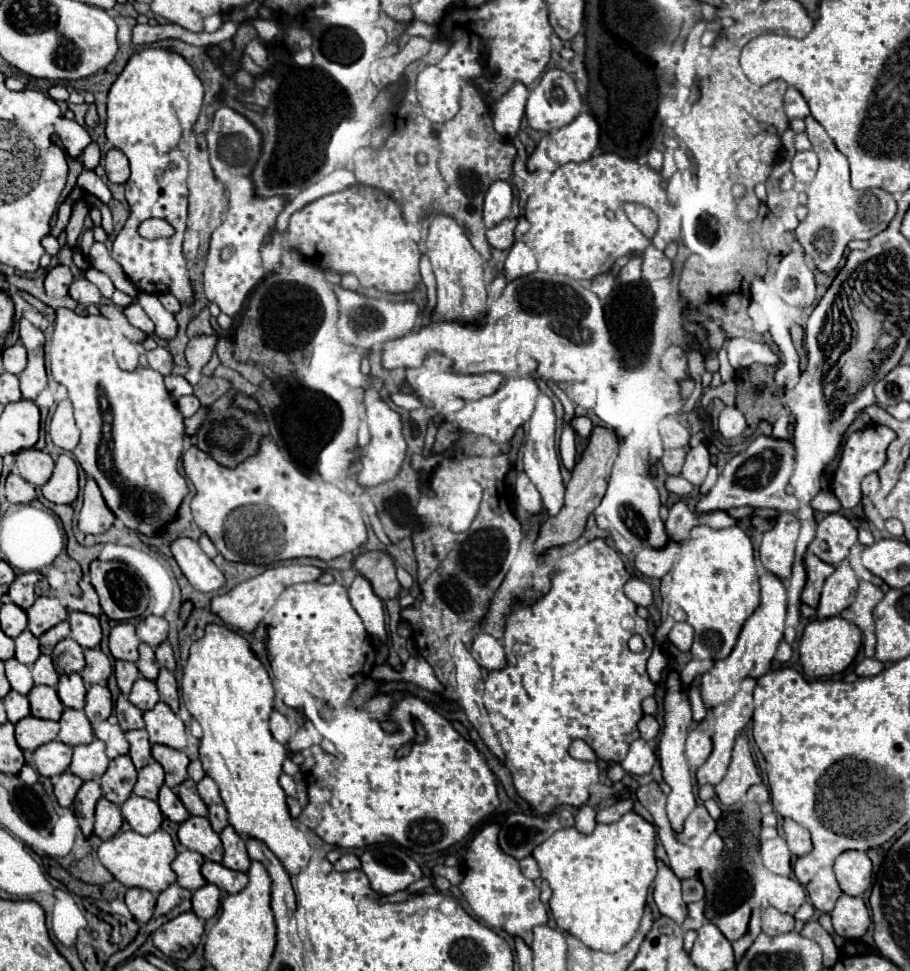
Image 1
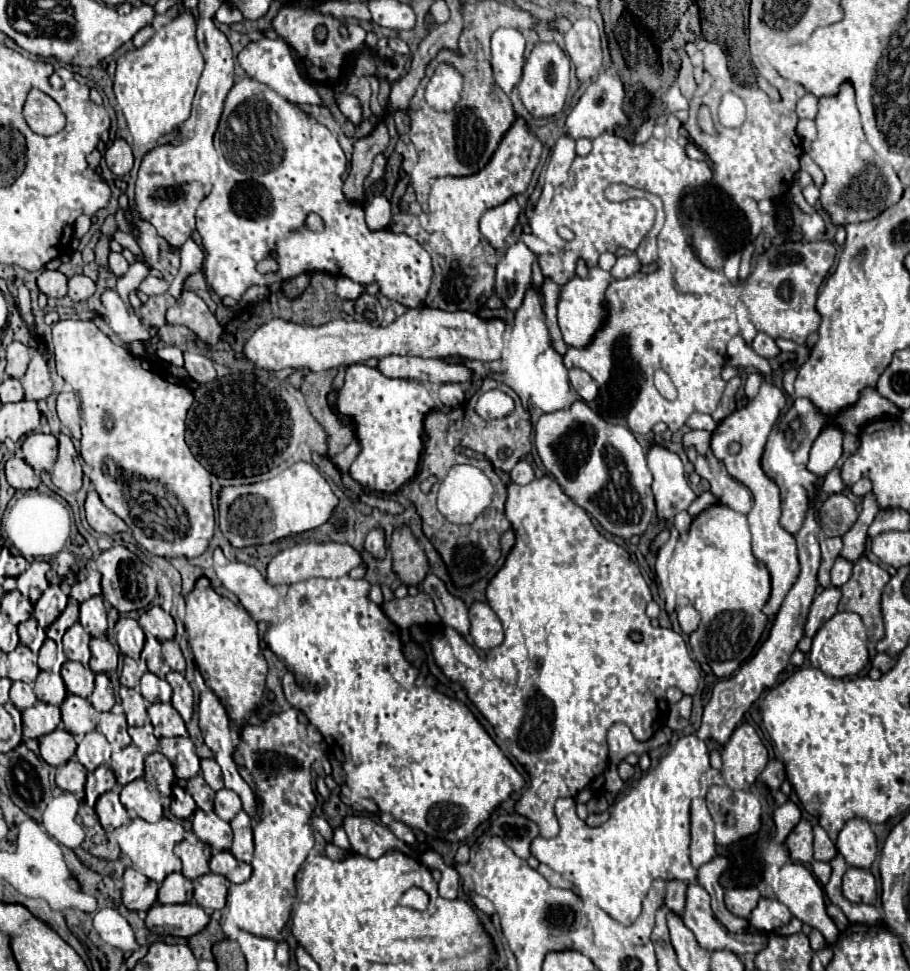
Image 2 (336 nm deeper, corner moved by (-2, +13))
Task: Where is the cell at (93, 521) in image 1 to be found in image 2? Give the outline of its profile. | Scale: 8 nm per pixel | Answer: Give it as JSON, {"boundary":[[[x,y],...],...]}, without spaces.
{"boundary":[[[94,489],[88,491],[84,507],[86,507],[86,521],[94,531],[108,533],[108,535],[126,531],[126,523],[118,515],[114,515],[110,509],[106,509],[106,505],[100,501]]]}

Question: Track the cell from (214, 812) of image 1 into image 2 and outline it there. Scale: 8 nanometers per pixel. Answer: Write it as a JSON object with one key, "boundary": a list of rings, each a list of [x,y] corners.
{"boundary":[[[220,789],[220,791],[216,793],[214,811],[216,811],[216,815],[218,815],[220,819],[232,821],[234,815],[236,815],[240,809],[242,809],[240,797],[238,797],[234,791],[230,791],[230,789]]]}

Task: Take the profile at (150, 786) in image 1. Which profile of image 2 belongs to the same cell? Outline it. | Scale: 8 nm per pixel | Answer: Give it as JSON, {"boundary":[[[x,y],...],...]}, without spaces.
{"boundary":[[[162,753],[146,755],[146,773],[144,779],[154,785],[162,795],[170,795],[174,783],[174,771],[170,761]]]}

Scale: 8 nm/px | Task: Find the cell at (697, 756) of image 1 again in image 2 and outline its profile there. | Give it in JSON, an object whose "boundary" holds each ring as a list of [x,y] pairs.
{"boundary":[[[696,735],[680,737],[674,749],[658,763],[654,771],[638,781],[638,785],[626,793],[616,805],[610,807],[610,819],[600,827],[586,825],[576,813],[576,802],[573,798],[559,798],[555,802],[556,816],[560,816],[560,835],[552,839],[536,837],[532,841],[532,855],[560,873],[576,887],[576,895],[584,903],[594,903],[606,911],[614,921],[622,925],[632,925],[642,911],[642,901],[654,881],[654,875],[664,879],[680,879],[686,883],[696,881],[696,869],[690,867],[688,845],[690,845],[690,797],[706,797],[710,785],[724,785],[720,771],[710,767],[708,745]]]}

